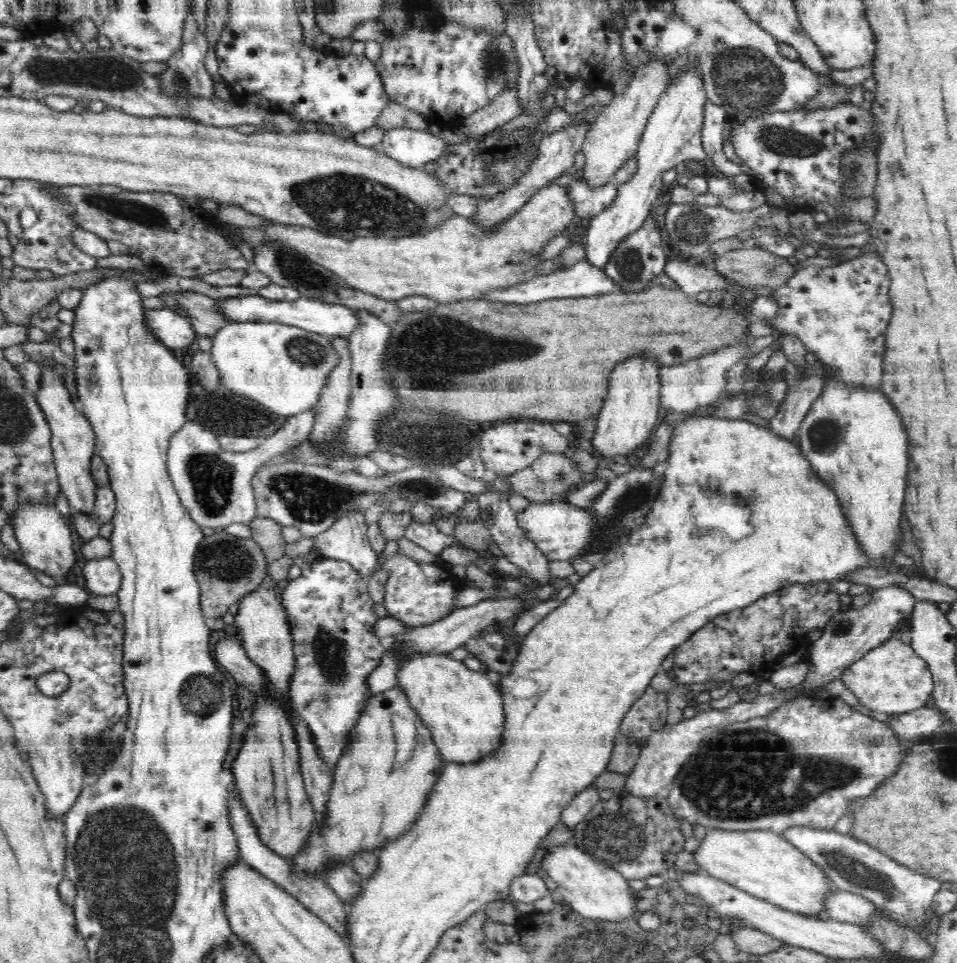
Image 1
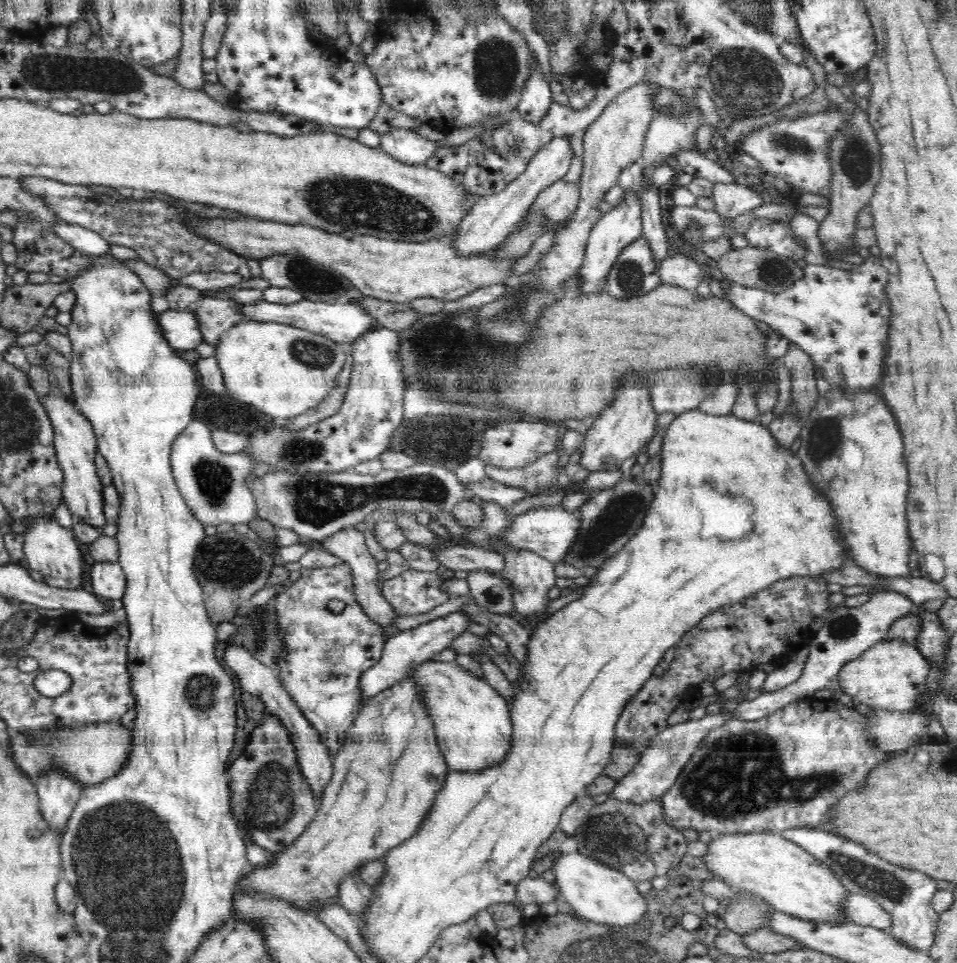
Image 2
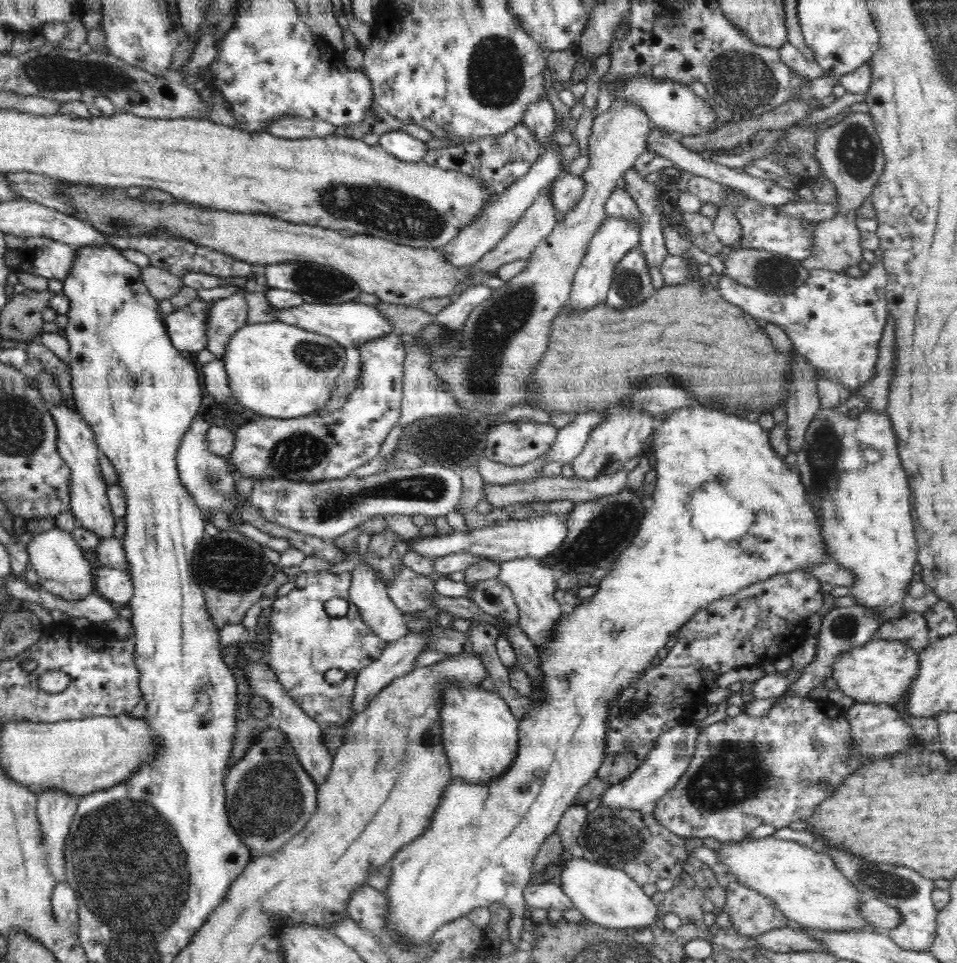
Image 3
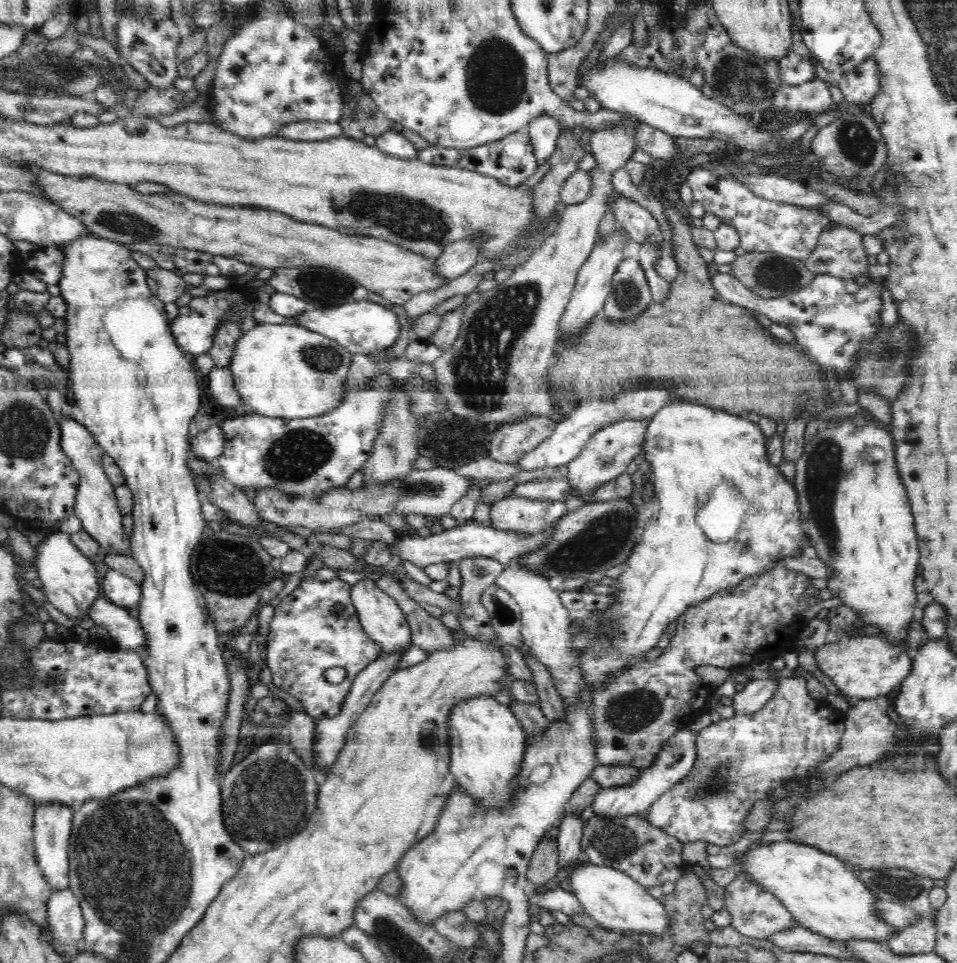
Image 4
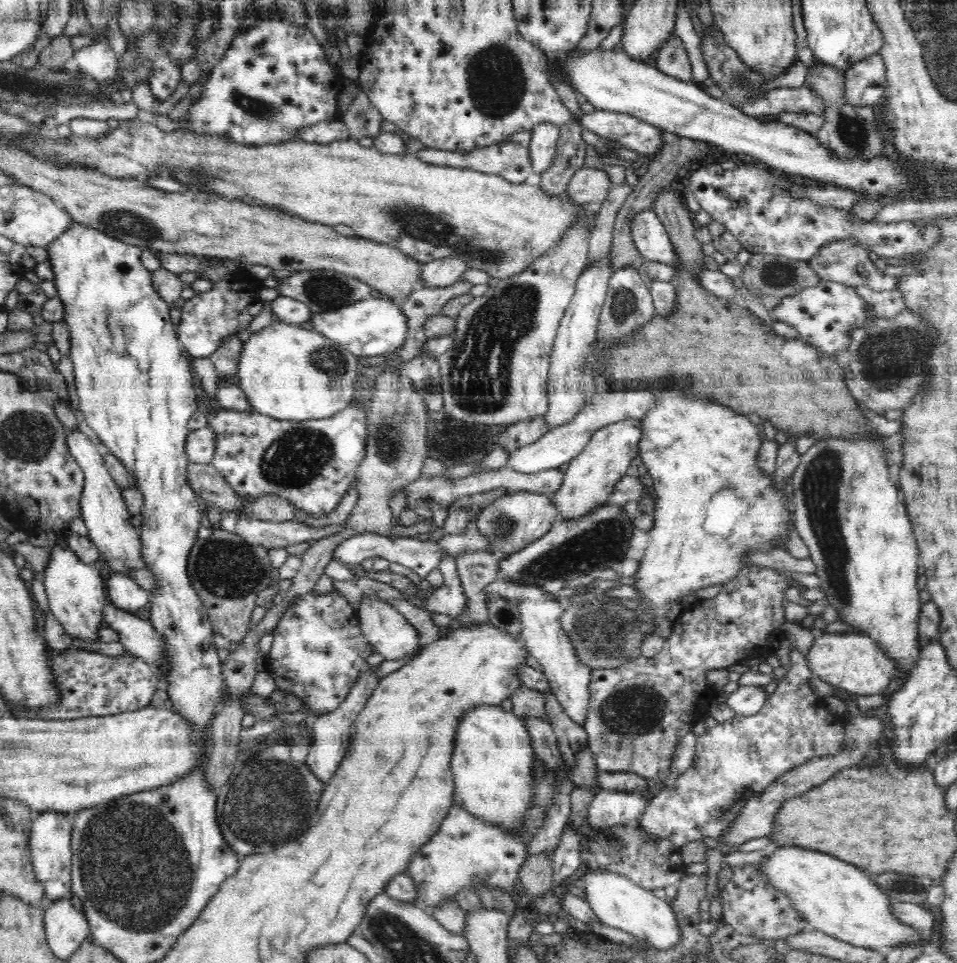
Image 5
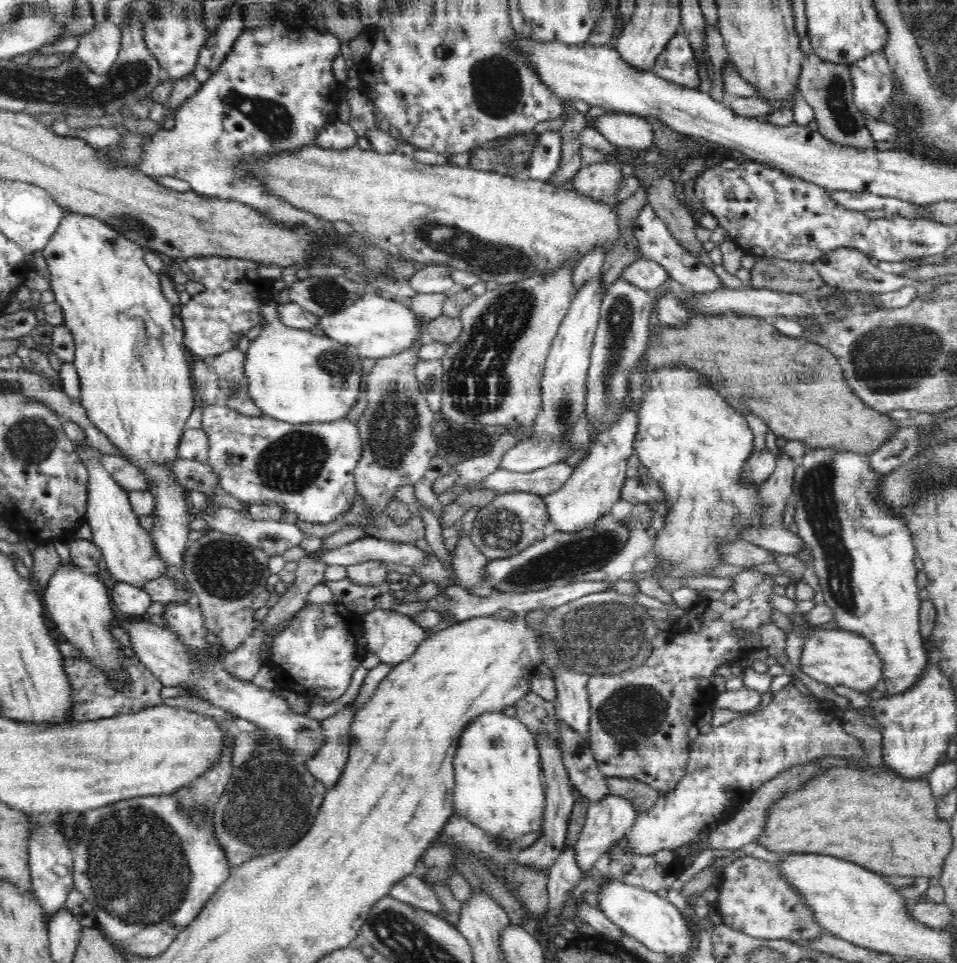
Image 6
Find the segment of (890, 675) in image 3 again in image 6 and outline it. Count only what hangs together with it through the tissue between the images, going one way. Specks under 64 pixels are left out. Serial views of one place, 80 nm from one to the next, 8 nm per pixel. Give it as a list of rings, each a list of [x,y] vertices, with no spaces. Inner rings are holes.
[[[820,623],[816,624],[803,643],[799,667],[818,683],[830,687],[842,685],[865,693],[874,690],[878,682],[884,678],[883,662],[875,653],[870,641],[862,635],[840,628],[820,629]]]

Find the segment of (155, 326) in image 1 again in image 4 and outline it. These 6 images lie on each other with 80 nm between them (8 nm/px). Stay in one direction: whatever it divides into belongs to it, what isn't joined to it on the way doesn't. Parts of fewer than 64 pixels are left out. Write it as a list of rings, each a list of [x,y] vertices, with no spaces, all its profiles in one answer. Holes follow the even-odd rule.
[[[228,288],[224,292],[212,292],[208,298],[193,298],[191,302],[180,309],[176,318],[171,320],[174,338],[183,352],[194,356],[208,353],[213,346],[214,336],[218,334],[218,322],[230,304],[240,300],[238,288]]]

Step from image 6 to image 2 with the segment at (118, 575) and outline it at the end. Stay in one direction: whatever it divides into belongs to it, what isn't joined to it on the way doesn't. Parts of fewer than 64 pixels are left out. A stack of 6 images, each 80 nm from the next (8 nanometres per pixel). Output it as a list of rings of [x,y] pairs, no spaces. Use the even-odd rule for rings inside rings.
[[[55,385],[48,396],[41,399],[54,429],[54,449],[57,461],[64,470],[63,493],[65,501],[73,516],[73,523],[86,523],[102,530],[107,524],[104,518],[104,503],[102,498],[103,483],[97,473],[95,457],[97,456],[97,441],[92,425],[73,402],[68,400]]]

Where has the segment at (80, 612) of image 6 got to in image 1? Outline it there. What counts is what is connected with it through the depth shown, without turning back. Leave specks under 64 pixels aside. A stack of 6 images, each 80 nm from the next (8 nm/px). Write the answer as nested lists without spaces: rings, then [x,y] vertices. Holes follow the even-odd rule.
[[[24,504],[21,506],[21,509],[17,510],[17,513],[10,515],[16,540],[20,544],[19,560],[21,560],[21,544],[24,544],[24,546],[28,548],[28,556],[26,556],[28,562],[24,562],[24,564],[28,565],[30,568],[36,568],[36,570],[42,571],[49,577],[54,577],[54,581],[60,580],[62,584],[66,583],[66,578],[68,578],[72,566],[76,564],[76,550],[70,546],[72,540],[70,540],[70,529],[68,528],[66,519],[62,517],[54,505]]]

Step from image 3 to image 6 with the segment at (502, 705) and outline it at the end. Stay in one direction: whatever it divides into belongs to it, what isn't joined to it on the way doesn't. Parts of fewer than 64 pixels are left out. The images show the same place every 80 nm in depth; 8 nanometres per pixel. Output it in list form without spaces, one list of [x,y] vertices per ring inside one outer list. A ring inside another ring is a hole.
[[[485,714],[461,733],[459,748],[453,762],[455,786],[451,796],[455,812],[463,820],[470,821],[486,836],[497,840],[498,848],[507,852],[522,852],[536,844],[544,836],[544,814],[546,814],[546,794],[543,782],[541,753],[533,732],[515,717],[506,714]]]

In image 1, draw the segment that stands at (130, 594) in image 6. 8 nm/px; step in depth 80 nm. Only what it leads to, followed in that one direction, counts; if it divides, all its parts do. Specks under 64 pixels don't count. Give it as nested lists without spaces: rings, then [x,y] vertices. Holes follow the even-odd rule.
[[[113,558],[89,560],[82,568],[87,590],[93,595],[115,595],[121,588],[122,573]]]

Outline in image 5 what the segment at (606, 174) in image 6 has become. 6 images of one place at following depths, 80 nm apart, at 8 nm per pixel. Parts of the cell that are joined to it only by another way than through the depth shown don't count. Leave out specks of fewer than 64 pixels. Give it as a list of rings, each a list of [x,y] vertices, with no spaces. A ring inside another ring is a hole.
[[[584,166],[572,176],[564,193],[566,198],[578,204],[602,205],[613,185],[603,170]]]

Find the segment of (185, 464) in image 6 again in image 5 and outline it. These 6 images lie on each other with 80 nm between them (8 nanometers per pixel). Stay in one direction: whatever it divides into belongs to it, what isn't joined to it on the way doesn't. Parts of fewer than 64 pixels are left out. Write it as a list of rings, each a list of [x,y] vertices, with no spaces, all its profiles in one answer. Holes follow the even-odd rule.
[[[188,462],[188,483],[208,505],[226,512],[245,512],[244,499],[230,488],[213,464]]]

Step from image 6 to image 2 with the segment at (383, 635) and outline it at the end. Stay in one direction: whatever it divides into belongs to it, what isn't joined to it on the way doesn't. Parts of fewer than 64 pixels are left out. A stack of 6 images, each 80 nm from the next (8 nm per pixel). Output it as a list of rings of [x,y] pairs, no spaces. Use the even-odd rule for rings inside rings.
[[[354,525],[342,532],[338,532],[338,534],[334,534],[328,540],[319,541],[319,543],[325,548],[326,552],[342,558],[345,563],[350,565],[354,577],[354,598],[358,601],[358,604],[362,605],[364,613],[382,629],[384,637],[389,639],[398,634],[400,631],[391,626],[398,614],[395,613],[394,607],[389,602],[386,602],[381,590],[382,583],[378,578],[378,561],[372,557],[370,549],[366,545],[365,534]]]

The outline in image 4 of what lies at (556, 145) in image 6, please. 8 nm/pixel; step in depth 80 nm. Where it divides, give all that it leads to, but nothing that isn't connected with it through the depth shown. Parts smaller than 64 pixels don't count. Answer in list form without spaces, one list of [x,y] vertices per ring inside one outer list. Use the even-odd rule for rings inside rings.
[[[547,114],[536,118],[526,126],[538,166],[548,162],[555,151],[558,139],[561,136],[560,129],[561,125],[558,120],[554,120],[554,117],[547,116]]]

